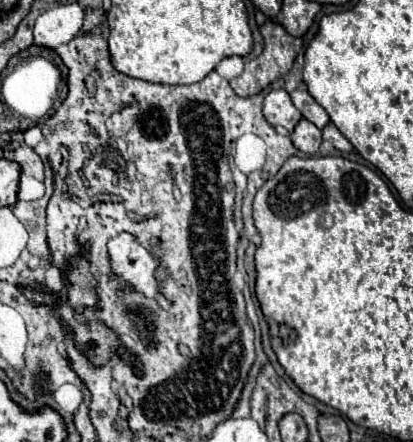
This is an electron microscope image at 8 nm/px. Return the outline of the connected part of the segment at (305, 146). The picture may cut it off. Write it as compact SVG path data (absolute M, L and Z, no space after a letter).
M300 119L300 123L296 125L296 129L292 131L290 137L292 137L294 147L300 149L306 155L318 153L320 143L322 143L322 131L314 123L310 123L306 119Z

